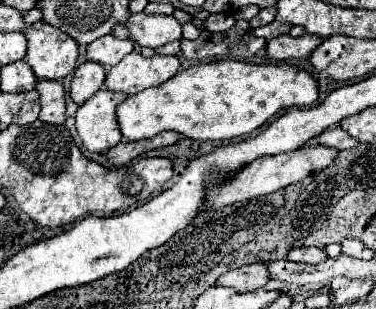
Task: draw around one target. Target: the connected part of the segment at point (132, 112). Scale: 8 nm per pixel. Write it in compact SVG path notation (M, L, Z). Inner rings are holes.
M219 60L195 64L161 86L129 96L117 106L117 118L127 140L153 138L163 130L175 130L193 140L231 140L251 134L281 110L311 106L319 98L317 90L317 80L295 64Z

